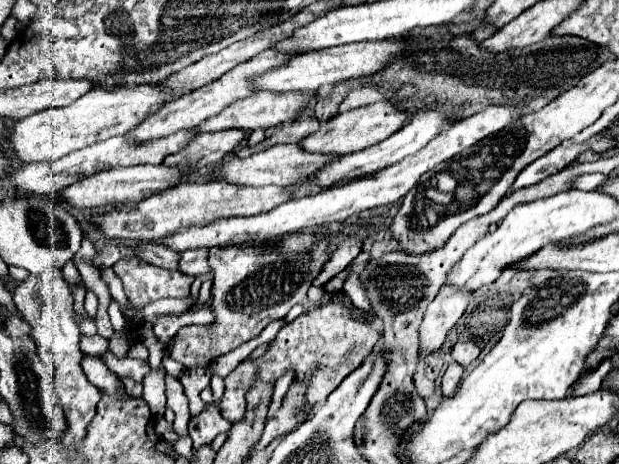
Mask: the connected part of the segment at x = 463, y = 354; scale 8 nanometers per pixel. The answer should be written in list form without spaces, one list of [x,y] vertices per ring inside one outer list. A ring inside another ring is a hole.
[[[458,342],[454,348],[452,348],[452,352],[450,352],[450,358],[454,360],[454,362],[458,362],[460,366],[468,366],[468,364],[472,364],[476,358],[478,358],[478,354],[480,354],[480,348],[474,344],[474,342]]]

